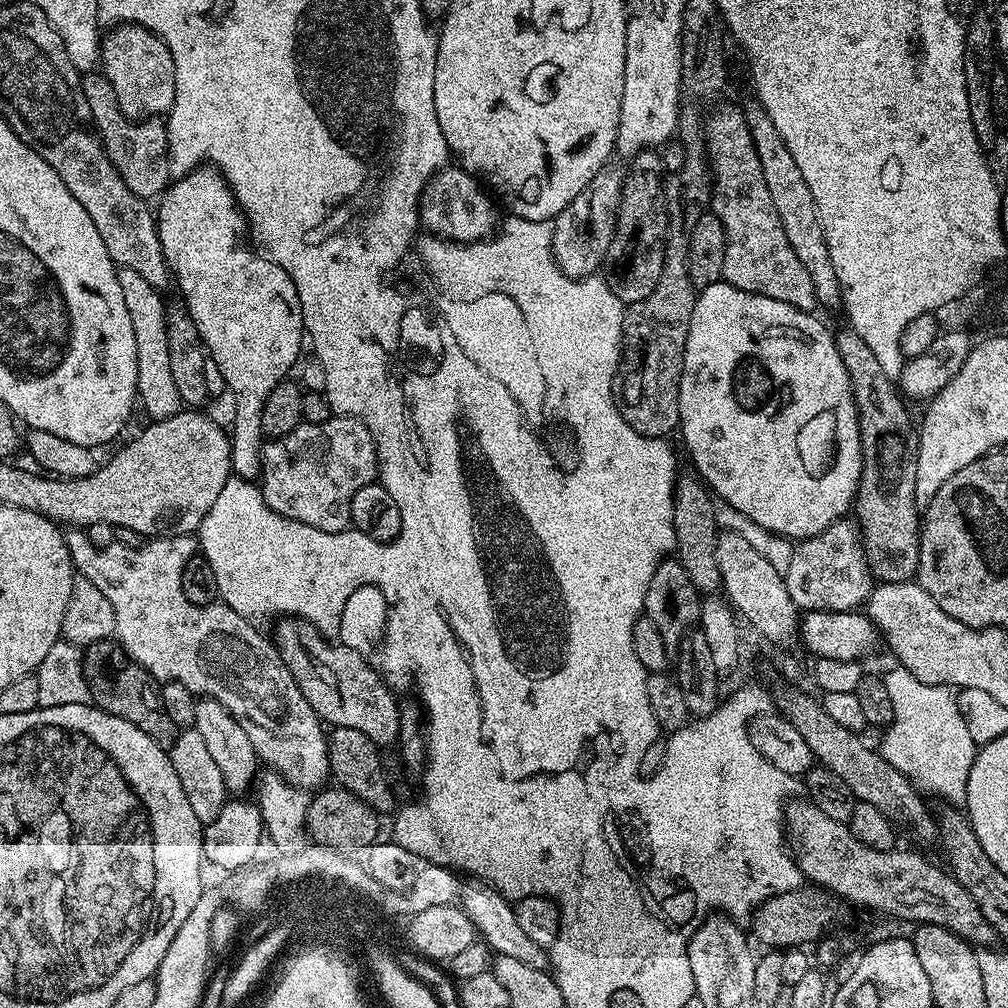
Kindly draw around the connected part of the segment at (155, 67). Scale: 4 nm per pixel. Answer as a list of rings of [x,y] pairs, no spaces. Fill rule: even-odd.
[[[118,24],[100,42],[99,67],[114,90],[125,121],[148,122],[171,112],[174,103],[174,58],[170,50],[141,24]]]

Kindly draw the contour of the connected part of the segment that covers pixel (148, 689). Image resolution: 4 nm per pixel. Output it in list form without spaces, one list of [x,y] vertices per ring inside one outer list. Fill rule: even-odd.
[[[109,638],[87,645],[84,670],[91,703],[95,707],[101,708],[106,714],[114,714],[114,718],[130,722],[130,726],[138,726],[138,730],[142,730],[146,738],[154,738],[160,748],[171,749],[178,729],[174,722],[170,722],[170,714],[162,710],[159,687],[143,666],[128,657],[128,651],[119,642]]]

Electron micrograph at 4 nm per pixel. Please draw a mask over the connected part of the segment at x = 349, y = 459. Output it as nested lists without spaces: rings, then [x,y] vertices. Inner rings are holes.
[[[334,414],[326,422],[303,422],[290,434],[265,443],[262,495],[277,517],[308,530],[344,532],[352,522],[352,499],[378,476],[372,431],[353,416]]]

